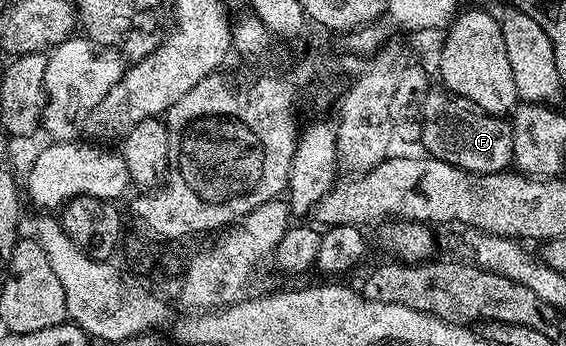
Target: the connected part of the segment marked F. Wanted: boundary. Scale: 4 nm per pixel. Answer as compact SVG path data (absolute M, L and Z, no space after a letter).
M431 87L421 104L421 136L419 144L430 157L458 165L471 174L503 173L513 165L513 126L505 117L493 117L478 111L471 102L457 97L444 87Z

